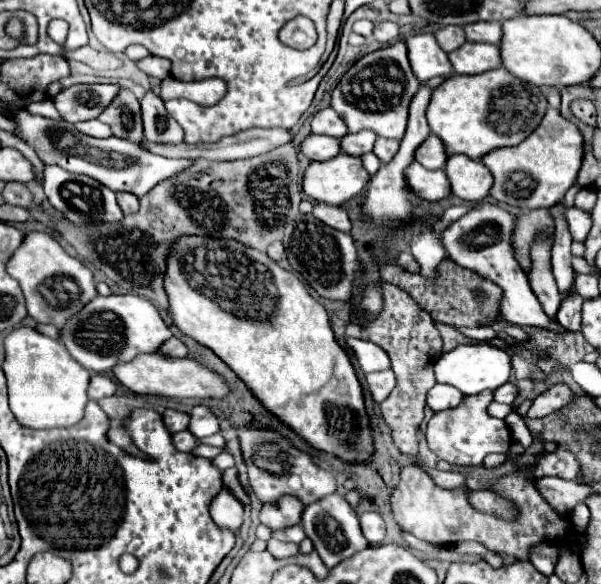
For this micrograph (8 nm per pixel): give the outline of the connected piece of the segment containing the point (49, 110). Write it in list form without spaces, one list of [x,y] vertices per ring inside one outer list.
[[[45,99],[45,101],[35,101],[35,103],[29,103],[27,107],[31,113],[35,115],[43,115],[43,117],[51,117],[51,119],[61,119],[53,101],[51,99]]]

